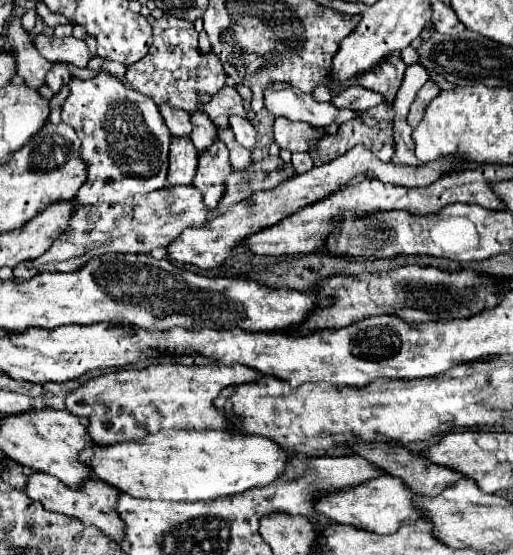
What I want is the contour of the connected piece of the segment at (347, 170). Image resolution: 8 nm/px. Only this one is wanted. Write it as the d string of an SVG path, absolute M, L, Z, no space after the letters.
M356 145L346 155L338 157L330 163L324 163L320 167L314 167L306 173L300 173L300 175L296 175L294 179L290 179L288 183L284 183L282 187L278 187L270 193L250 195L248 199L244 199L242 203L238 203L236 207L226 211L224 215L206 223L204 227L186 229L182 235L178 235L170 243L168 255L170 255L170 259L174 259L178 263L190 263L190 265L196 265L200 269L212 269L212 267L218 267L220 263L224 263L224 259L232 253L232 249L236 245L240 245L252 233L282 221L284 217L300 211L302 207L318 203L320 199L340 191L340 187L358 183L360 179L378 179L382 183L392 183L392 185L402 185L402 187L424 187L424 185L434 183L436 179L440 179L442 175L446 175L454 169L464 169L464 163L456 163L456 159L436 159L432 163L424 163L424 165L418 165L418 167L398 165L398 163L392 163L392 161L384 163L384 161L376 159L376 155L370 149L366 149L364 145Z

